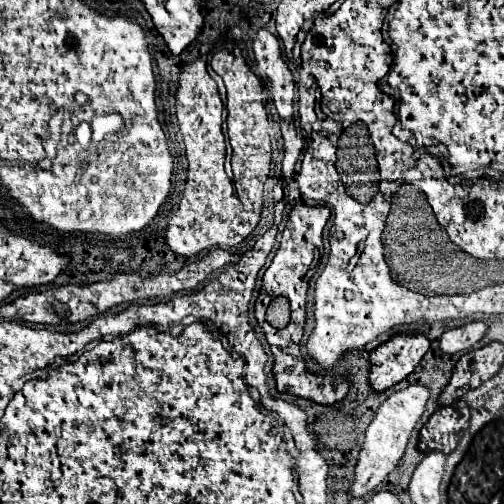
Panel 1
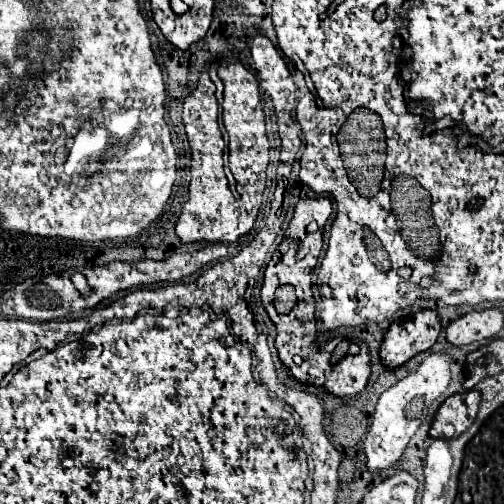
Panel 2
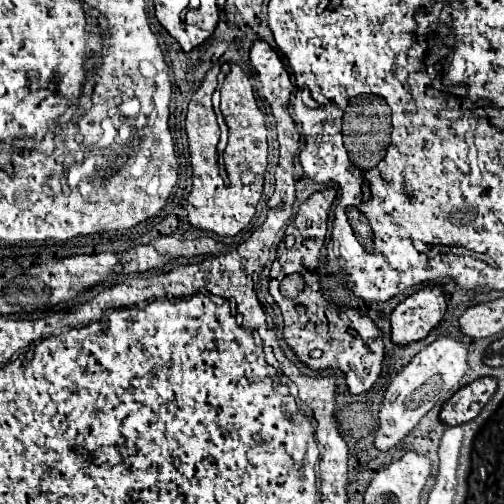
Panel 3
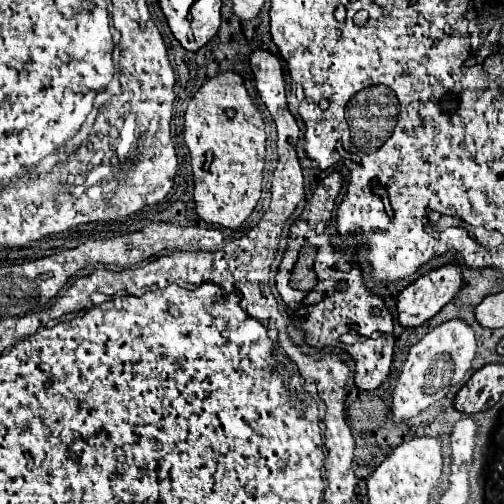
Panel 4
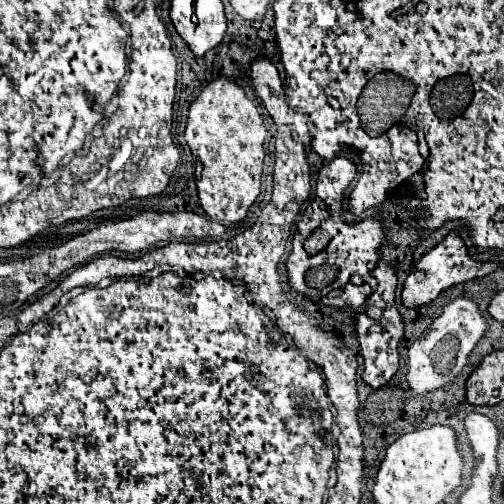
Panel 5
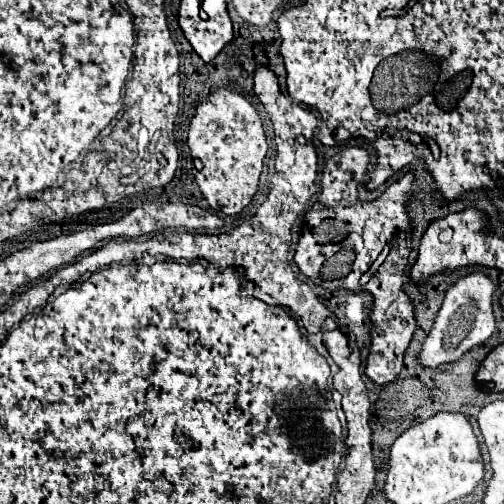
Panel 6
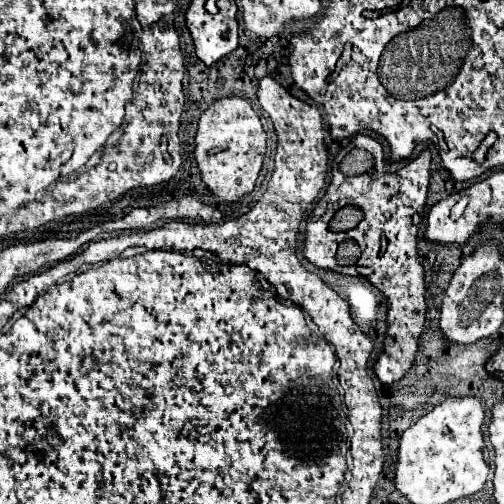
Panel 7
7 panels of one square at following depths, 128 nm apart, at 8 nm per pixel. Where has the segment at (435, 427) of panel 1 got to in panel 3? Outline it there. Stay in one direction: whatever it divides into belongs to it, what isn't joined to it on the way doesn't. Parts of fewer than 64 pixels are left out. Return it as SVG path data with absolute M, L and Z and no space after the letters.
M480 378L460 388L440 410L440 422L446 426L460 426L480 414L484 404L496 392L494 378Z

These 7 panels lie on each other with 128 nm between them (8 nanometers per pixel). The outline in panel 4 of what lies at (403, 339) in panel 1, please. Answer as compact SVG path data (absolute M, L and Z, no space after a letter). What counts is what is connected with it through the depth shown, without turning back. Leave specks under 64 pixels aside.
M458 264L432 270L404 288L398 296L398 322L402 328L418 328L434 318L462 288Z

